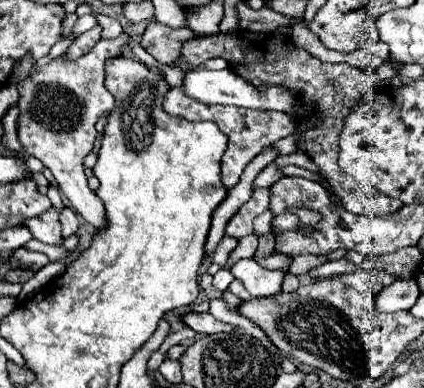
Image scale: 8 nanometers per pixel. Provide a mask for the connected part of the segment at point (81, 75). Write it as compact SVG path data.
M122 32L114 40L100 40L78 60L66 60L64 56L58 56L18 84L18 142L24 146L26 154L42 160L42 164L50 168L60 192L96 230L106 226L106 210L102 200L88 186L82 160L92 152L96 122L108 114L116 102L104 86L104 62L112 56L122 56L122 46L128 42L130 34Z

